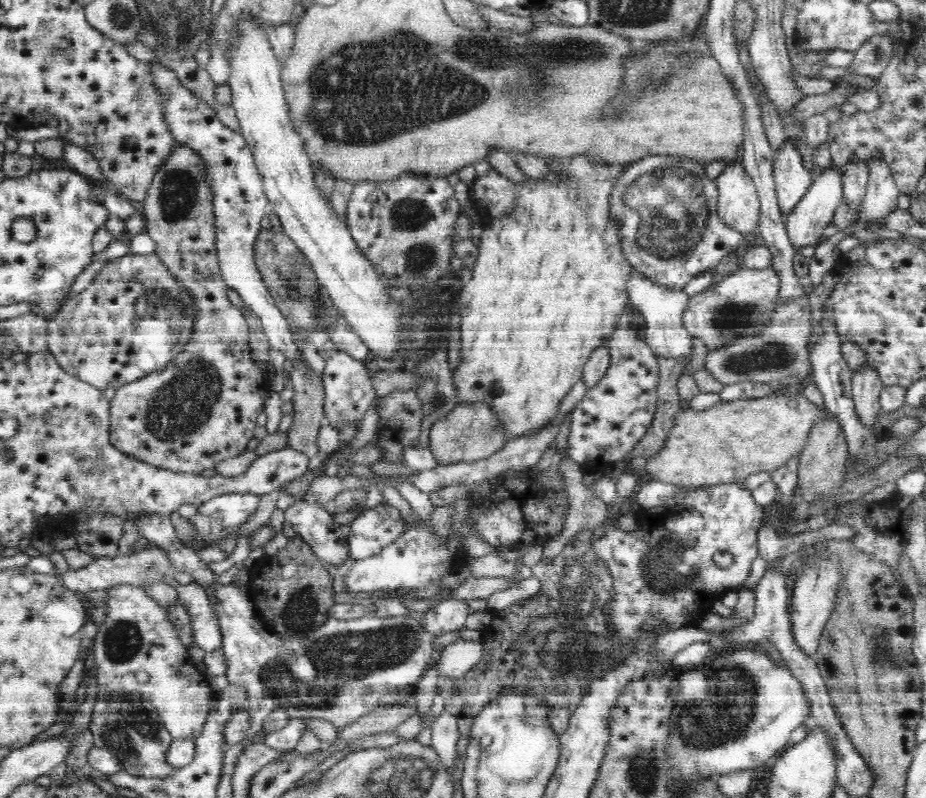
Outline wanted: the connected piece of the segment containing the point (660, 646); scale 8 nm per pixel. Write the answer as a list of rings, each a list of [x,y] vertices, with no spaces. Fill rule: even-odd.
[[[686,626],[666,631],[657,636],[653,644],[653,655],[651,658],[656,662],[673,660],[678,651],[684,650],[692,642],[709,642],[712,633],[698,626]]]

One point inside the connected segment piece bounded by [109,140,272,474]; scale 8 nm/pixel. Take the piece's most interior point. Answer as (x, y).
(187, 418)

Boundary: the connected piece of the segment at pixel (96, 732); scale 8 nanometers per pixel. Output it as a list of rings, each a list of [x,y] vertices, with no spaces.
[[[94,660],[94,708],[88,728],[94,737],[94,746],[105,748],[123,764],[121,770],[132,776],[142,778],[168,778],[174,774],[174,767],[166,761],[166,752],[172,744],[172,736],[159,719],[158,712],[150,700],[144,700],[140,694],[114,692],[106,700],[106,690],[96,682],[96,660]]]

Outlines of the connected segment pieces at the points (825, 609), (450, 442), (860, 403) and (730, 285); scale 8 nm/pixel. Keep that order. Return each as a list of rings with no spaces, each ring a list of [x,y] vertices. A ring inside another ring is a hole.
[[[814,560],[814,566],[798,578],[793,598],[789,602],[791,618],[791,634],[793,640],[808,656],[815,656],[819,647],[819,638],[833,610],[833,600],[838,594],[839,578],[842,577],[842,568],[837,560]]]
[[[483,402],[455,404],[454,408],[442,419],[432,425],[429,432],[429,448],[441,466],[457,463],[474,463],[494,455],[506,445],[505,430],[489,406]]]
[[[866,362],[861,369],[854,370],[852,377],[852,399],[856,415],[864,425],[875,430],[875,422],[881,409],[879,396],[884,384],[882,384],[878,370]]]
[[[738,267],[722,281],[689,297],[688,306],[682,314],[684,328],[692,338],[700,338],[708,351],[723,347],[739,335],[758,334],[758,330],[766,324],[766,318],[773,313],[778,290],[780,277],[772,267],[762,270]]]

